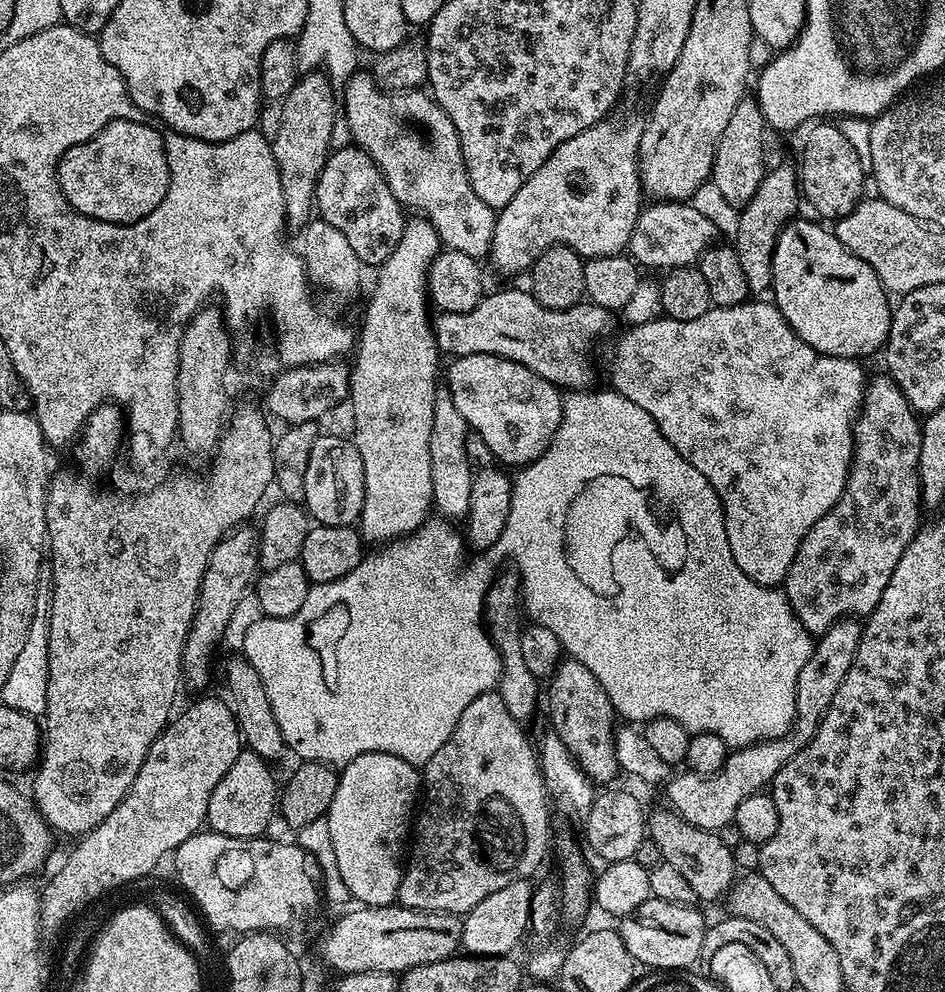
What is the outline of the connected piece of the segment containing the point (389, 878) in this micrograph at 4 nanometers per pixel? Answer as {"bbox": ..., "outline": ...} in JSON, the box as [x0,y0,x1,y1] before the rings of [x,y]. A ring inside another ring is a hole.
{"bbox":[326,752,422,908],"outline":[[[367,752],[358,758],[354,758],[349,764],[343,765],[342,771],[339,773],[339,778],[338,790],[334,790],[334,802],[330,802],[326,819],[330,826],[330,838],[334,842],[334,858],[336,859],[338,870],[342,874],[342,882],[346,882],[346,890],[350,890],[352,899],[357,905],[367,906],[369,908],[387,908],[395,905],[397,903],[396,895],[398,894],[398,886],[404,877],[404,864],[402,861],[405,859],[406,845],[410,840],[410,832],[408,836],[408,827],[412,824],[412,816],[414,820],[414,813],[417,811],[418,801],[422,796],[421,769],[417,767],[417,765],[406,762],[394,754]]]}

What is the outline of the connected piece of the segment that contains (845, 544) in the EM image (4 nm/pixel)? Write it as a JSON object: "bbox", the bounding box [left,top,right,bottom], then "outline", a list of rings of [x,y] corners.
{"bbox":[782,374,922,638],"outline":[[[881,374],[867,381],[864,400],[856,415],[856,427],[852,433],[852,465],[842,498],[802,538],[798,554],[786,574],[782,591],[790,602],[798,622],[813,637],[819,638],[840,620],[867,618],[878,606],[894,566],[902,558],[906,546],[915,538],[922,513],[920,498],[920,434],[921,421],[906,402],[900,387],[892,377]]]}

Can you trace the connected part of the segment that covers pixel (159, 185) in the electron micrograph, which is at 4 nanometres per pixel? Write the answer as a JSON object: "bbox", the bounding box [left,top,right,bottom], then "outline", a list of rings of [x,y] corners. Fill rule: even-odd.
{"bbox":[57,119,169,224],"outline":[[[129,119],[111,120],[94,138],[63,155],[57,180],[72,208],[98,221],[132,224],[161,204],[169,186],[169,162],[163,133],[152,127]]]}

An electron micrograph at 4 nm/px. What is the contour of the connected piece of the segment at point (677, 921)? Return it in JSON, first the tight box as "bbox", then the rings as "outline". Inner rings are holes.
{"bbox":[618,900,706,970],"outline":[[[647,900],[629,916],[619,921],[618,931],[626,950],[636,959],[637,965],[648,968],[682,968],[688,970],[700,959],[702,942],[706,931],[704,916],[699,907],[675,904],[661,900]]]}

